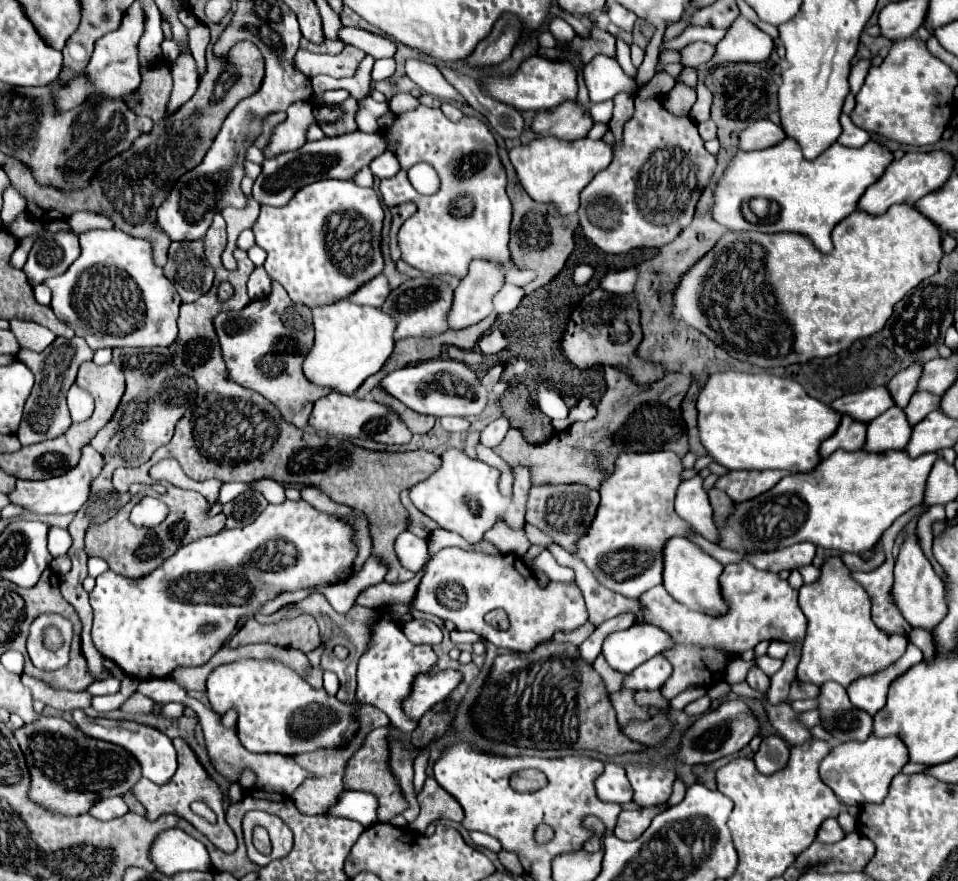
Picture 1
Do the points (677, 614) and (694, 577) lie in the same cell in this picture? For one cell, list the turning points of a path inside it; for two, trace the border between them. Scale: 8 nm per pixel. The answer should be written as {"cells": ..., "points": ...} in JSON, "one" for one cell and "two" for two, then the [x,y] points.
{"cells":"two","points":[[663,585],[668,594],[674,600],[680,602],[680,604],[687,606],[687,609],[702,612],[702,614],[707,614],[708,616],[720,616]]}

